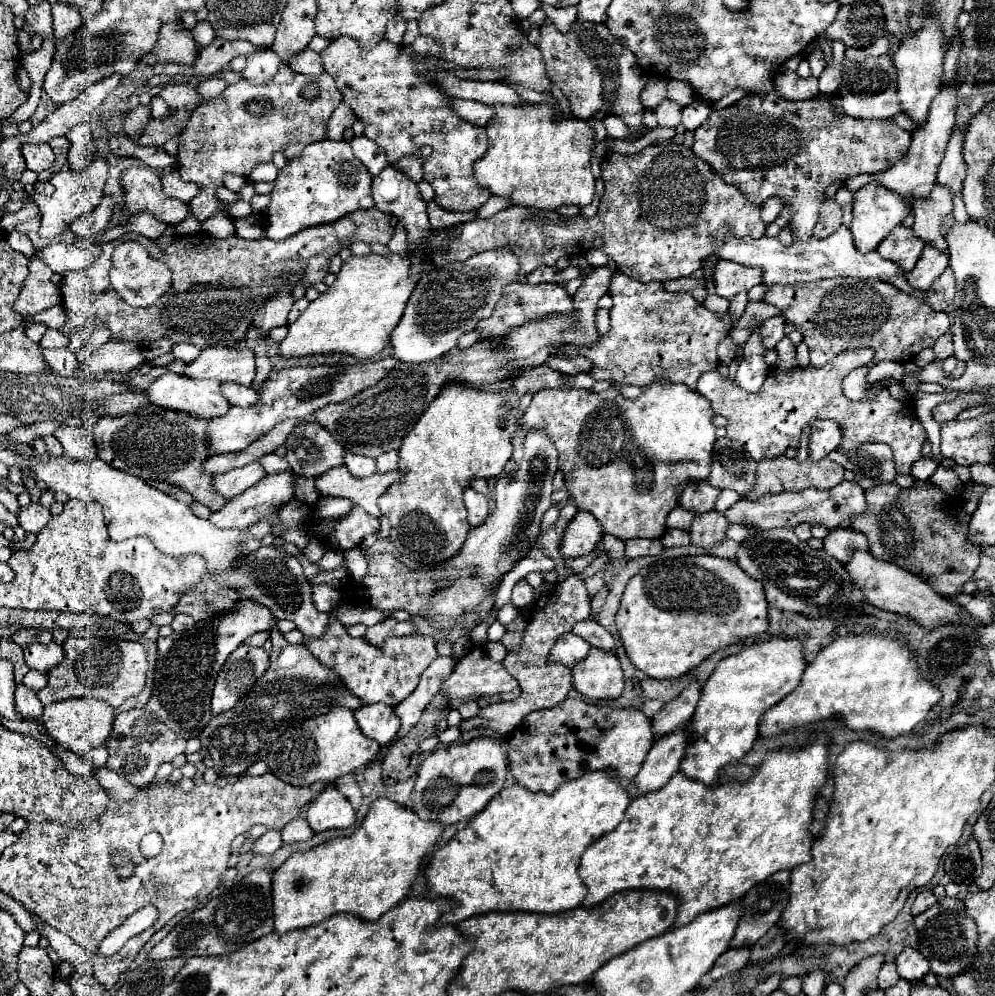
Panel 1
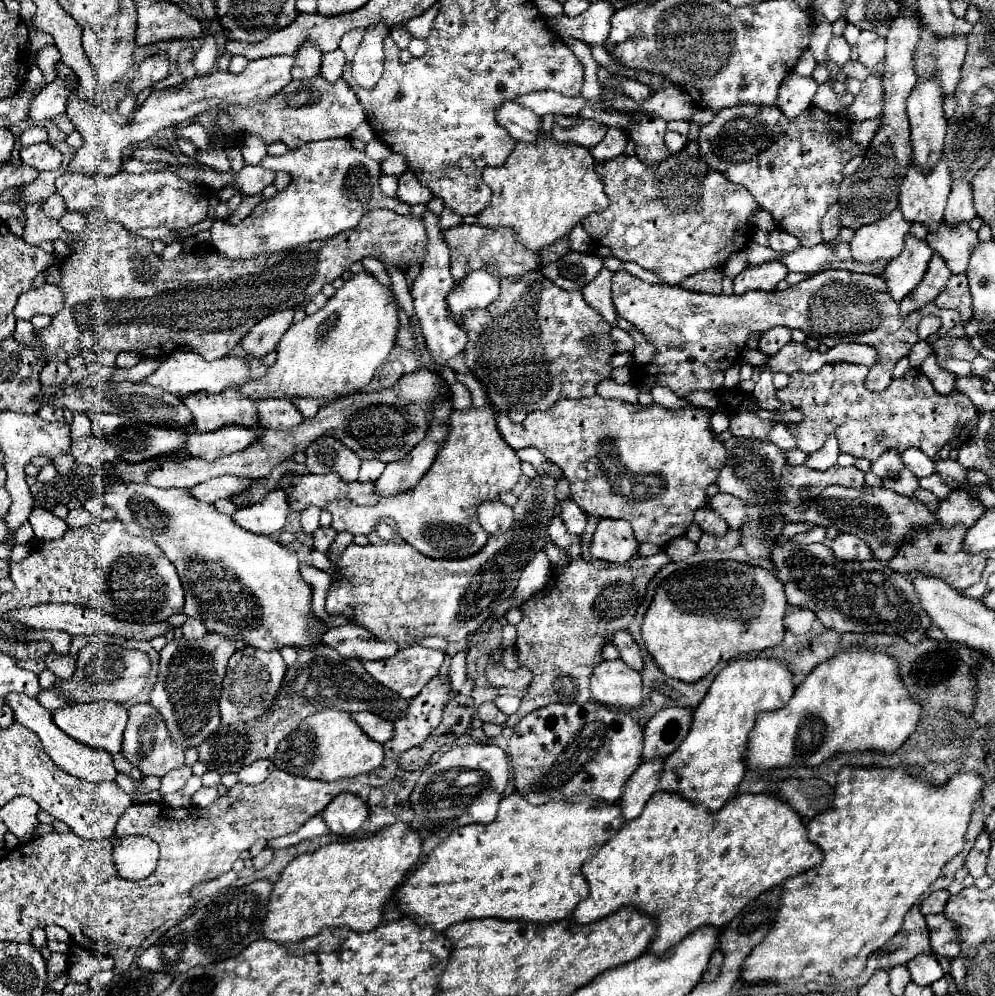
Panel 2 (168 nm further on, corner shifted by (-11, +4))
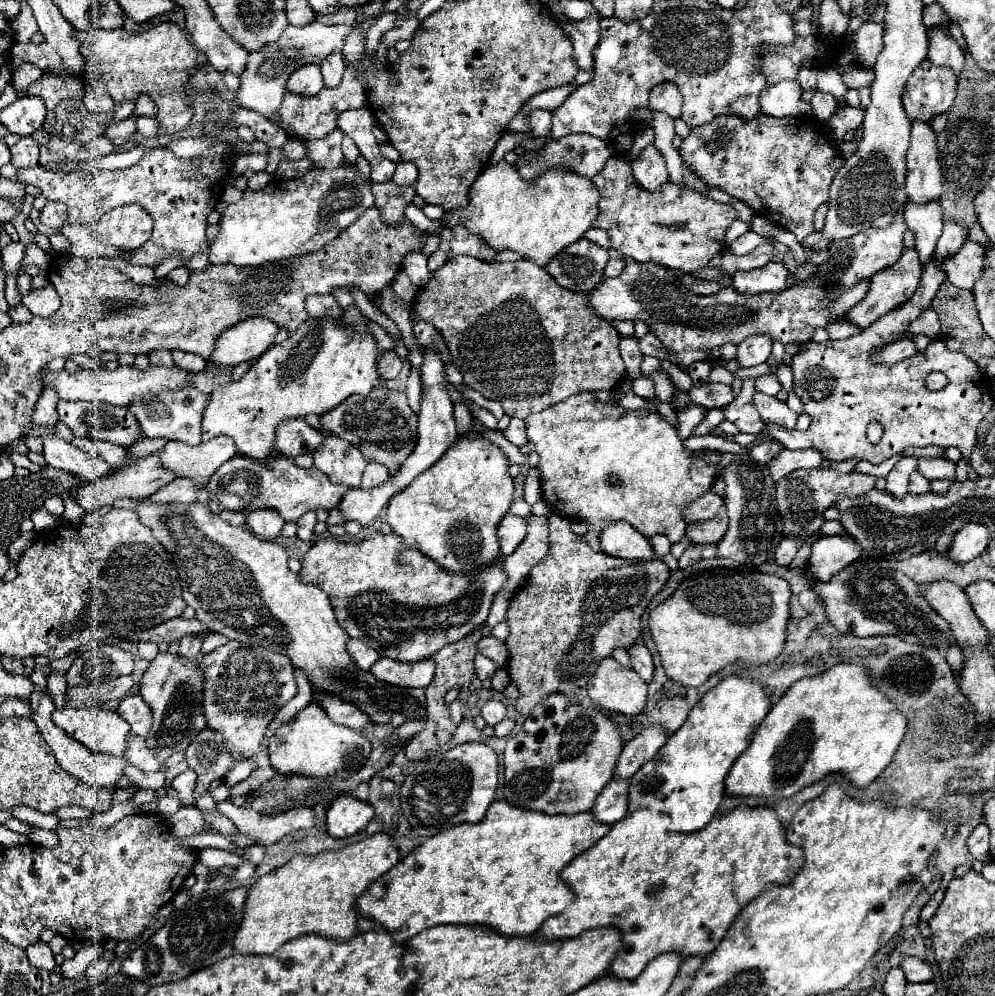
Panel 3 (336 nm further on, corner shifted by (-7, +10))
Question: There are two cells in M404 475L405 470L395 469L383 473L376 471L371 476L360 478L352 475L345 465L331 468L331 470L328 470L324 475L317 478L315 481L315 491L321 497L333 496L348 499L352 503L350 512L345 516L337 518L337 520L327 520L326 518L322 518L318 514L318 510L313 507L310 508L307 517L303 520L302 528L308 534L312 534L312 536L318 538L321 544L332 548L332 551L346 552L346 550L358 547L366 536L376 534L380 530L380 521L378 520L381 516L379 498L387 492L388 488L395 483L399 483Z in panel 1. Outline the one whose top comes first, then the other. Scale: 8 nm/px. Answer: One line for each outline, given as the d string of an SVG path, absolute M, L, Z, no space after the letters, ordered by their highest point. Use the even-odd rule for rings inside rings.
M345 465L336 466L318 477L315 491L321 497L333 496L348 499L368 515L379 518L381 510L379 498L388 488L403 479L405 470L395 469L388 472L374 472L371 476L360 478L352 475Z
M353 504L350 512L337 520L322 518L313 507L303 520L302 528L318 538L321 544L332 548L332 551L346 552L358 547L366 536L378 533L380 521Z

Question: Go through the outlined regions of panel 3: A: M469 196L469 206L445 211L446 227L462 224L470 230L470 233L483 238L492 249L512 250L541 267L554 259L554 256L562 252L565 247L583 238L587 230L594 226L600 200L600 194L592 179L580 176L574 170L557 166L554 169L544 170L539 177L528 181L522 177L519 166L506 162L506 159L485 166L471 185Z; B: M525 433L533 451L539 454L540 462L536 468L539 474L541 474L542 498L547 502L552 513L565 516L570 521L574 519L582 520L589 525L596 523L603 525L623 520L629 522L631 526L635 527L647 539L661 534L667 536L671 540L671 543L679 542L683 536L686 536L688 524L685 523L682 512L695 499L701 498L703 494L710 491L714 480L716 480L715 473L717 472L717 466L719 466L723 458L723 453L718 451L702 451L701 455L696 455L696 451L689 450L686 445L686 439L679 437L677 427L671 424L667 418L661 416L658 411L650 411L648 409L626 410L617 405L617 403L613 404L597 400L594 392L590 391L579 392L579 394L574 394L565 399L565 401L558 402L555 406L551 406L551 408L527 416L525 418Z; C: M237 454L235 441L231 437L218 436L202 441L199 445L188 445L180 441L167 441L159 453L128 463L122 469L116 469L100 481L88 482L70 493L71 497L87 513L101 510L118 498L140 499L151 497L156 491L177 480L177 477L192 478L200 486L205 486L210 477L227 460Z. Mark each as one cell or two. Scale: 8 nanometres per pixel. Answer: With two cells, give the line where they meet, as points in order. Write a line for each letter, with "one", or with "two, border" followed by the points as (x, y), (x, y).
A: one
B: one
C: two, border (158, 453), (162, 465), (178, 476)

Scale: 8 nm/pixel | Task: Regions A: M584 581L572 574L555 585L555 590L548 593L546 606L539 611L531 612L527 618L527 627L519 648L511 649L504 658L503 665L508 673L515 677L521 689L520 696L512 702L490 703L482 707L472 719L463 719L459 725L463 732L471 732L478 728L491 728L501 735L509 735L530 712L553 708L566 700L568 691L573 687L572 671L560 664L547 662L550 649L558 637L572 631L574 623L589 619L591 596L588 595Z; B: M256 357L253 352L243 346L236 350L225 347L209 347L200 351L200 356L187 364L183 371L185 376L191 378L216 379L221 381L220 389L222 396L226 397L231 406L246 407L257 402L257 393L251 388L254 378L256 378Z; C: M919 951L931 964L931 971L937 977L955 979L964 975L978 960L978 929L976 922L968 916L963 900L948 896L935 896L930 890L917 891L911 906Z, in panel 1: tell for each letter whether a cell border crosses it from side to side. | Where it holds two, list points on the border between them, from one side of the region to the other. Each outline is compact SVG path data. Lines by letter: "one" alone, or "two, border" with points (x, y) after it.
A: one
B: two, border (221, 381), (234, 381), (250, 387)
C: two, border (938, 898), (924, 911), (914, 917)

